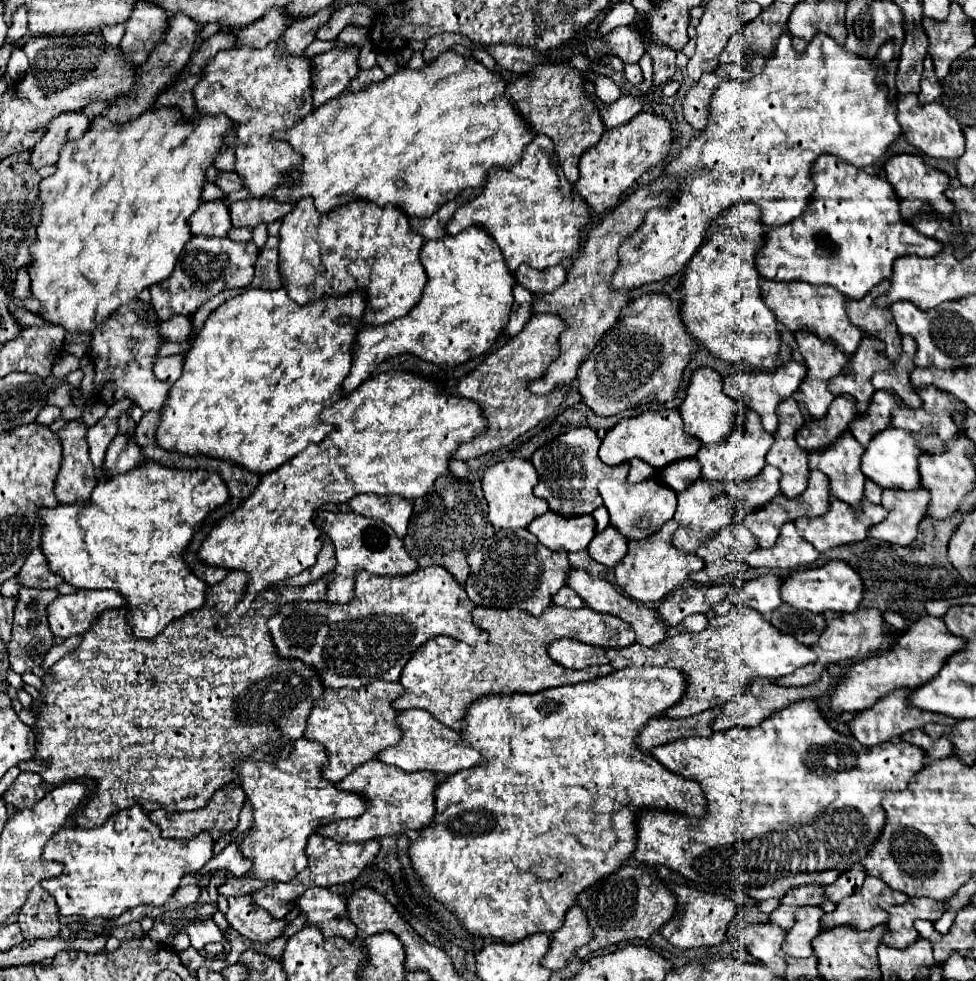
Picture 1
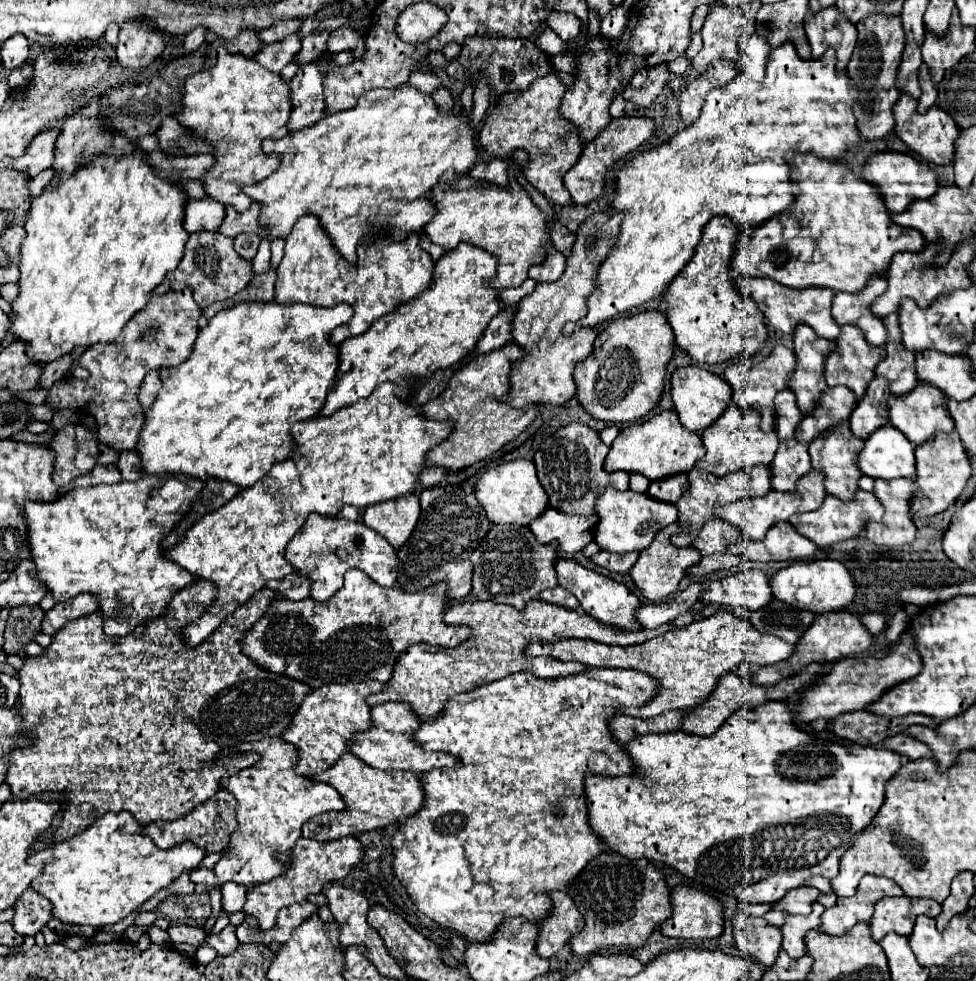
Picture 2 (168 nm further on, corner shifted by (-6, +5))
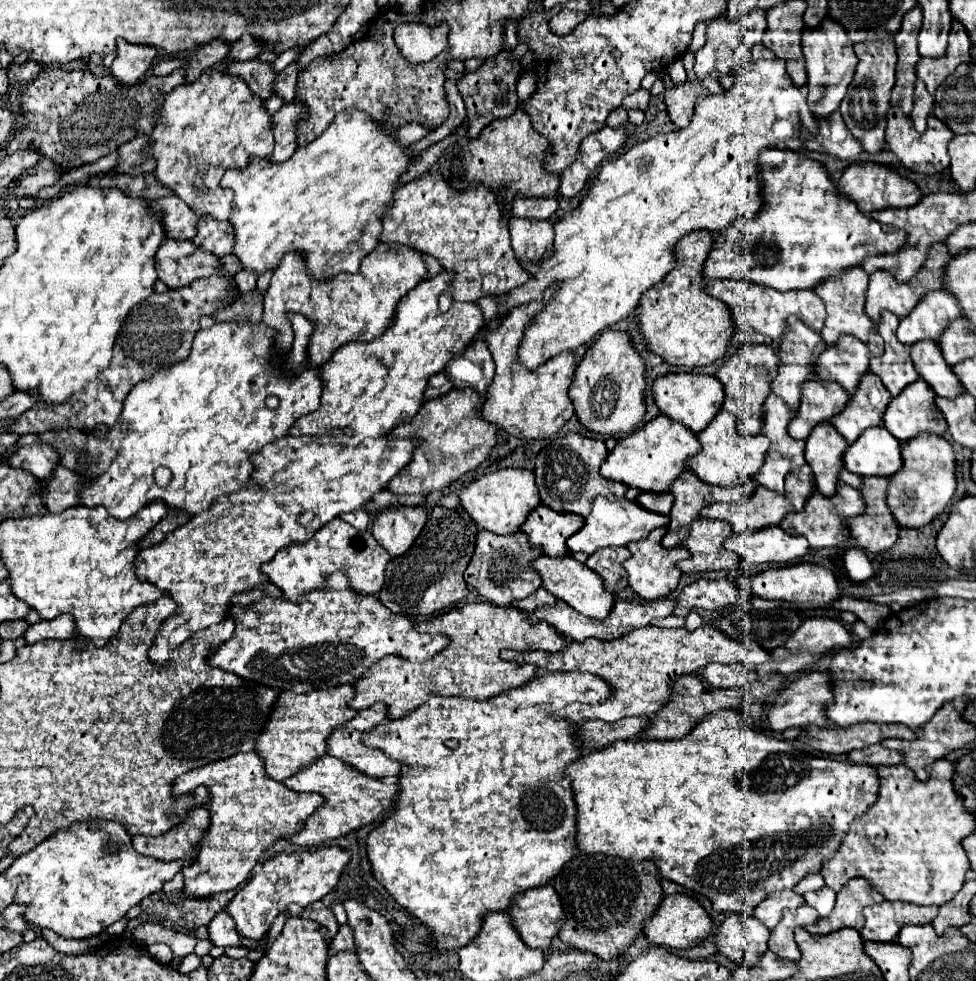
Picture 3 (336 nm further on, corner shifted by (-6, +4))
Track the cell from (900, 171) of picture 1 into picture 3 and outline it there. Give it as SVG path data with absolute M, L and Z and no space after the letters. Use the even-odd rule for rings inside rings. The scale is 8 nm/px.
M850 164L836 180L836 184L838 184L838 192L842 192L842 196L846 196L848 200L856 200L858 208L862 208L862 212L866 214L884 208L910 208L920 200L920 192L916 184L902 178L892 168L880 164Z

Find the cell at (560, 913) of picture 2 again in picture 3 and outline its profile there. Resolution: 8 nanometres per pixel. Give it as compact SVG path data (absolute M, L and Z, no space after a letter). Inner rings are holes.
M550 884L516 894L506 912L518 936L522 936L530 948L540 950L550 948L552 938L558 936L564 922L562 902Z

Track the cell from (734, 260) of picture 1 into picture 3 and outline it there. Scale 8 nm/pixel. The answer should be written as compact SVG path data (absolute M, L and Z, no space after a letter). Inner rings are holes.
M694 230L686 234L674 248L676 266L662 282L646 290L638 302L638 332L642 334L646 348L670 366L708 366L714 360L724 358L734 334L734 322L730 322L726 304L704 292L702 266L710 248L712 234L708 230Z

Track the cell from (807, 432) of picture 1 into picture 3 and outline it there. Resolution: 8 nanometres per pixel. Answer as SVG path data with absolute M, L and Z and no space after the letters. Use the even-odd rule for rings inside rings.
M816 374L804 380L800 408L788 424L788 434L796 440L806 440L816 424L822 424L842 412L848 402L848 394L840 384L822 380Z

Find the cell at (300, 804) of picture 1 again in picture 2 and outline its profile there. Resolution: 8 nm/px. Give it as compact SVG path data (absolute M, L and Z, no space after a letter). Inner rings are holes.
M266 737L252 743L242 743L238 745L238 751L256 751L262 755L262 759L236 775L222 777L222 787L228 789L238 801L238 829L230 837L228 857L224 855L212 869L190 871L190 879L194 883L204 883L206 887L224 885L228 881L254 887L284 875L290 867L292 849L302 837L302 825L318 813L346 809L342 795L338 795L334 787L294 771L298 765L298 751L292 743L280 737Z

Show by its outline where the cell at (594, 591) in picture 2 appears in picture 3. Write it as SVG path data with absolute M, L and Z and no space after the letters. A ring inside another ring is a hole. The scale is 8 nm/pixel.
M540 556L534 560L532 568L540 574L544 590L548 590L558 600L564 600L578 612L582 612L590 618L598 618L598 620L604 620L610 614L610 610L614 606L614 596L610 592L606 592L600 576L596 572L592 572L586 564L574 560L572 556L560 556L560 558Z

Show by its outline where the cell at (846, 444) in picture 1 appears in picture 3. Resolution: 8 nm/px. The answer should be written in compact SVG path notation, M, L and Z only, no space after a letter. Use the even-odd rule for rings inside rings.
M830 422L818 424L818 428L814 428L806 440L806 462L814 472L816 490L822 496L834 496L838 472L844 468L842 454L846 446L846 440Z

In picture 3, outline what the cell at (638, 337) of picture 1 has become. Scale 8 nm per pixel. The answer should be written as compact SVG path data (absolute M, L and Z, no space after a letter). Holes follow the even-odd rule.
M604 332L584 354L576 368L568 396L580 424L594 434L632 432L644 420L644 362L636 354L628 334Z

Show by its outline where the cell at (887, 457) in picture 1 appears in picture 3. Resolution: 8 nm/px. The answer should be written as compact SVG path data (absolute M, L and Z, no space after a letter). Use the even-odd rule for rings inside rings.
M874 426L846 448L842 460L844 468L858 476L888 478L902 468L900 442L884 426Z

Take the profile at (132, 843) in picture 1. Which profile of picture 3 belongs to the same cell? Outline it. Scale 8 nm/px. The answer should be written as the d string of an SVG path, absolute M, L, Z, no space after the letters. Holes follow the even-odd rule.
M96 820L58 830L28 854L18 856L4 876L8 880L22 876L14 902L26 906L26 922L48 928L62 938L82 940L98 936L142 898L162 890L164 882L182 868L182 860L162 862L138 854L122 824Z

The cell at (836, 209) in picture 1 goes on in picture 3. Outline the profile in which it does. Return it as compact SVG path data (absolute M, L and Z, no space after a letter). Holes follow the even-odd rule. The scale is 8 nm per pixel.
M768 148L754 158L754 164L758 164L760 168L764 208L762 212L758 212L758 216L754 216L752 220L746 220L742 224L742 230L740 230L740 220L734 220L730 228L714 234L714 244L702 270L704 278L748 280L752 284L766 284L780 292L810 290L822 280L860 264L868 256L894 254L906 242L904 230L872 220L870 216L862 214L852 200L838 196L834 192L836 186L828 178L826 168L814 160L808 160L804 154L792 152L792 150Z

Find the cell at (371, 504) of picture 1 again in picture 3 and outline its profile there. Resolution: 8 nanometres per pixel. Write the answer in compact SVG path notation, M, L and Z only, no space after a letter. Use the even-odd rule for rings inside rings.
M386 508L376 516L372 524L372 534L376 542L394 558L404 554L418 538L418 532L422 532L426 524L426 516L428 514L422 508Z

